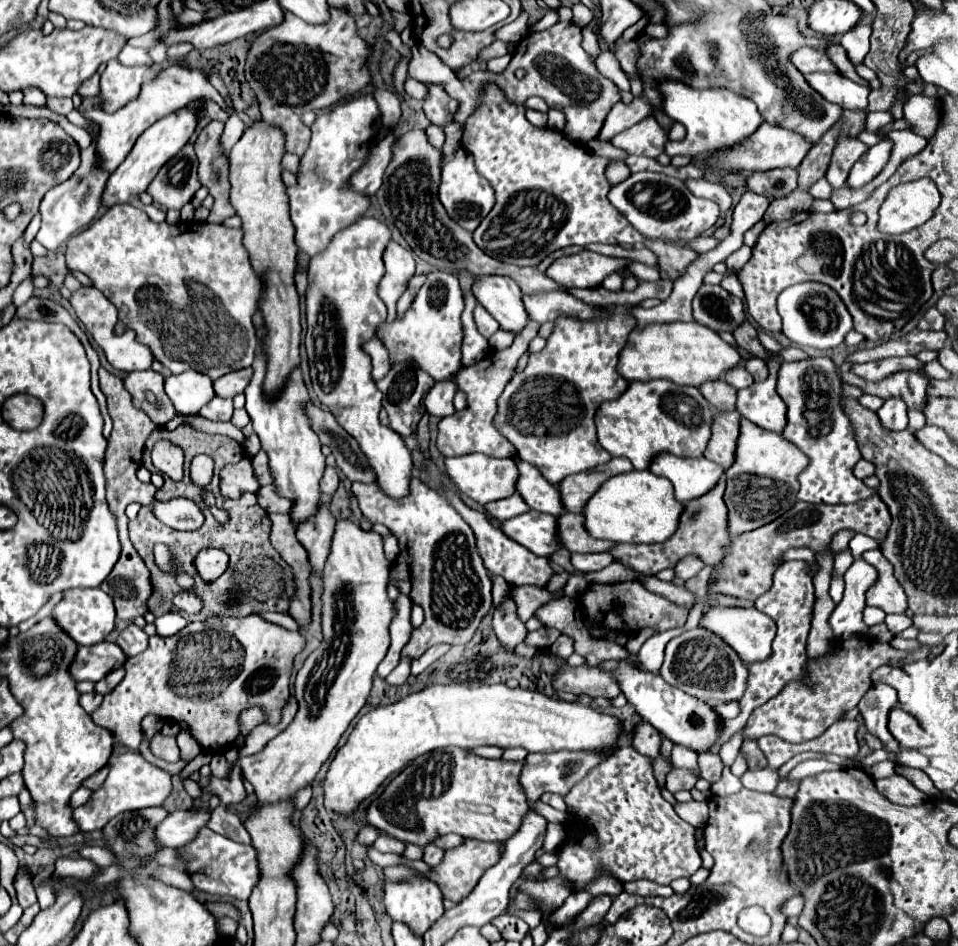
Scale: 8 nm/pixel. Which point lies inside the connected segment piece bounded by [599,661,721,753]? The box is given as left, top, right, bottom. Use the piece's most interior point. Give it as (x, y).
(683, 719)

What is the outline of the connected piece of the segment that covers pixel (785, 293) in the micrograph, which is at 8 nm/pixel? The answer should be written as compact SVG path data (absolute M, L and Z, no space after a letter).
M805 281L783 289L777 297L777 311L783 319L783 333L799 347L833 349L839 347L845 335L853 329L853 319L841 297L829 285L817 281Z

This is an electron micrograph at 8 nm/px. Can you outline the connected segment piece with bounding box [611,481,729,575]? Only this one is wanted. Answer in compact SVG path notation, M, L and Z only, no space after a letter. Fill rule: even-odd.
M721 481L711 493L707 493L707 497L703 497L703 499L699 497L699 501L689 501L685 505L683 515L681 515L681 523L679 523L677 533L673 537L669 537L665 543L661 543L661 545L625 545L625 543L619 543L617 549L611 551L611 555L617 561L633 567L635 571L647 573L647 575L655 575L661 569L675 567L675 563L689 553L699 555L707 565L719 563L723 557L725 541L729 541L727 507L723 503L723 491L725 491L725 481Z

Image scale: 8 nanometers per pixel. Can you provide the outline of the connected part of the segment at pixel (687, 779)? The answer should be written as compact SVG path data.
M675 769L675 773L667 775L667 789L671 793L677 793L681 789L693 789L695 783L697 783L695 775L687 769Z

